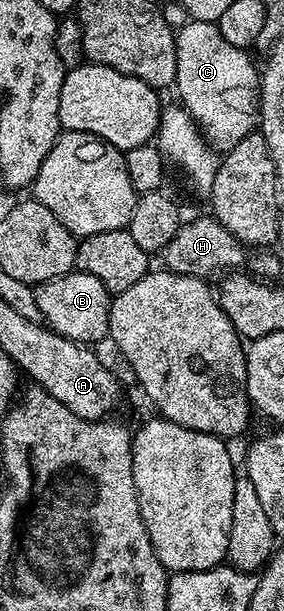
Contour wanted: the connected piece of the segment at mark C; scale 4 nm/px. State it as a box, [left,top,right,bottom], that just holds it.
[175,21,259,152]

